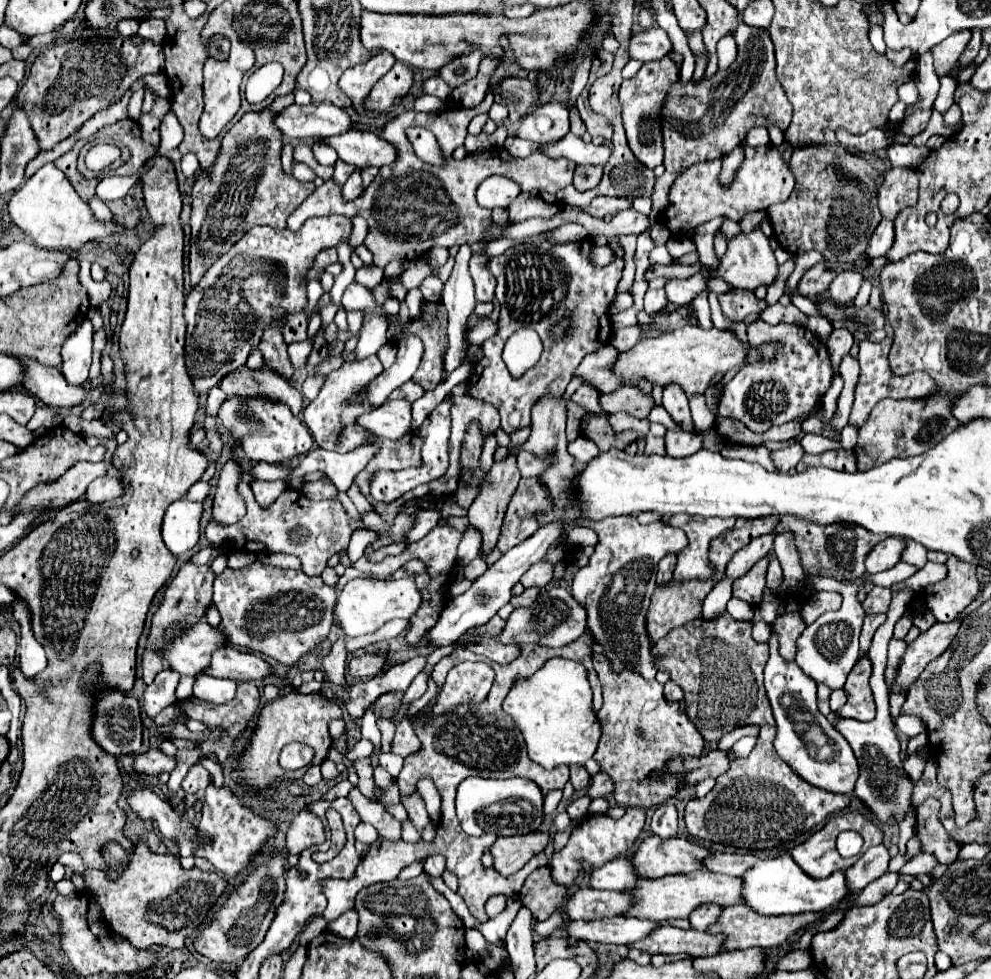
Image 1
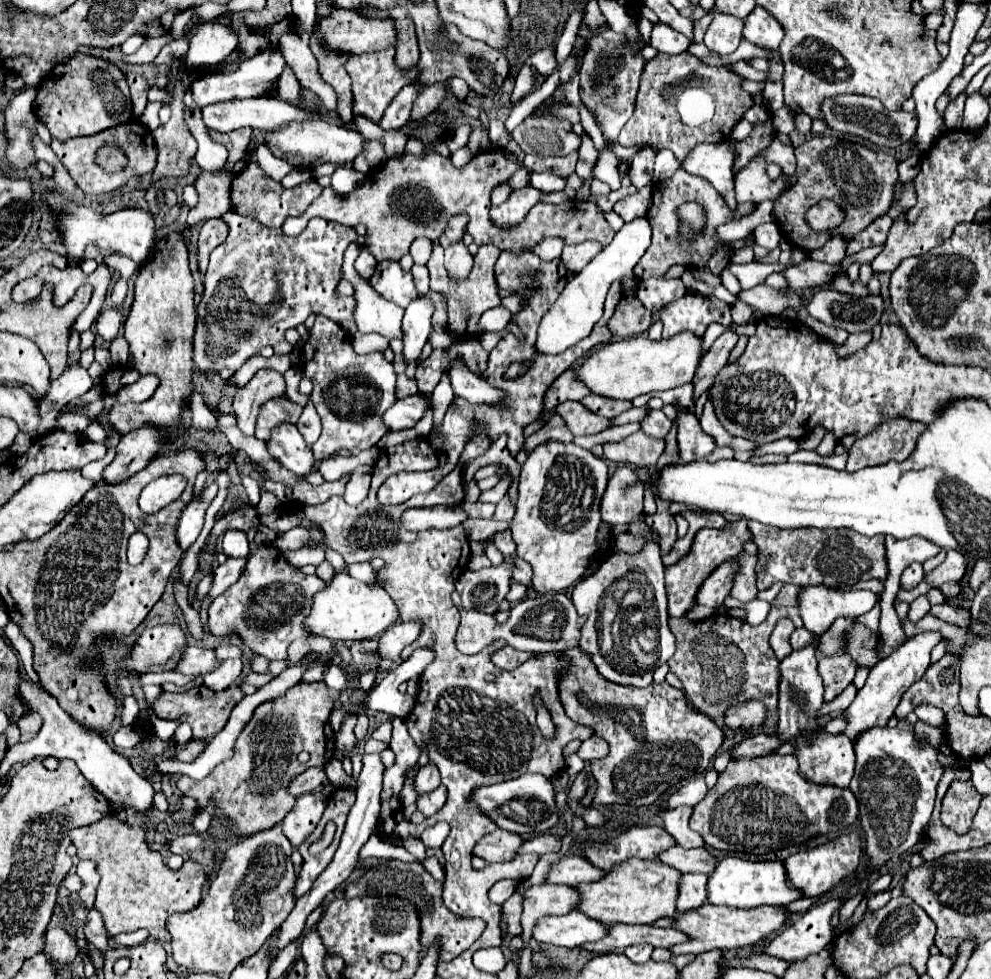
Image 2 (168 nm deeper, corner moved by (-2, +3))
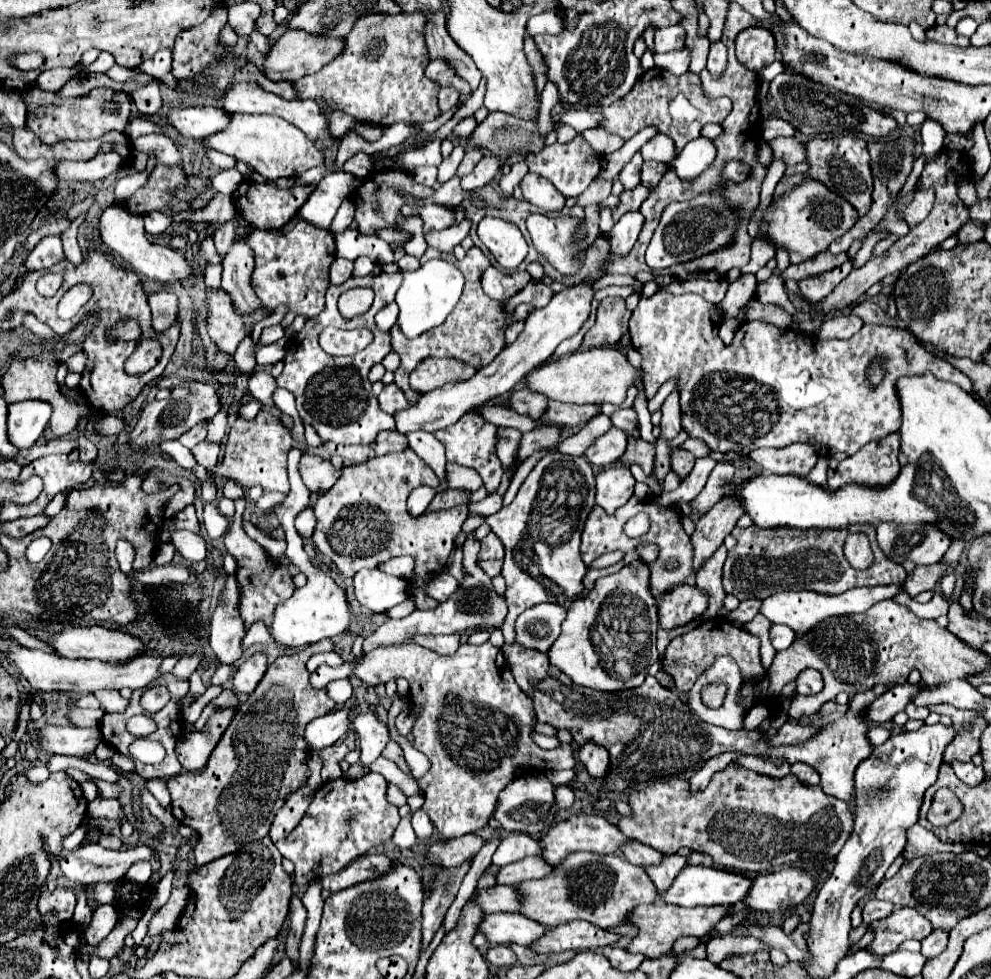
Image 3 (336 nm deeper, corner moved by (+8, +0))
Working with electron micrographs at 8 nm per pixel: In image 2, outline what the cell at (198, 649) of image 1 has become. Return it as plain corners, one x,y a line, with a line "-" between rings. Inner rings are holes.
179,624
147,628
135,642
133,654
125,662
125,668
141,674
175,670
181,660
181,650
187,648
187,638
187,630
183,630

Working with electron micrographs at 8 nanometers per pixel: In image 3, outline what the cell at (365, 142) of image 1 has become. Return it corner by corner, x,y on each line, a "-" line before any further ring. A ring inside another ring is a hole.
229,113
229,125
201,141
201,145
235,157
257,169
267,181
277,181
281,177
293,179
307,169
323,163
323,153
305,137
295,125
287,123
277,115
257,115
257,113

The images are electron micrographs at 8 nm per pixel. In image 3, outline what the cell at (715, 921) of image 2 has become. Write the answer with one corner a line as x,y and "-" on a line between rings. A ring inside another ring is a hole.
655,901
651,905
639,905
627,917
627,921
637,927
637,935
627,945
627,951
643,953
649,959
657,959
663,953
671,951
673,943
679,937
685,935
705,937
707,933
713,931
713,925
725,915
727,915
727,907
675,907
675,905
665,905
663,901

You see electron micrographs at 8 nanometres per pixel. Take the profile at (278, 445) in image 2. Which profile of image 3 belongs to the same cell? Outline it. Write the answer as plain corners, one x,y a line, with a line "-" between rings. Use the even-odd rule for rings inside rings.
317,455
301,457
299,471
301,471
303,483
307,485
307,489
311,493
325,493
325,491
329,491
337,483
337,479
341,477
341,471
333,469
327,459
317,457

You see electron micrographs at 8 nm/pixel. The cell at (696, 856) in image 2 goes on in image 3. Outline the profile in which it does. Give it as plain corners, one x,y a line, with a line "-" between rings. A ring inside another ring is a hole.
627,841
627,843
623,843
621,847
619,847
619,851
621,851
621,855
629,861
629,863
633,863
633,865
657,865
657,861
661,861
661,857
663,857
663,853
659,853
659,851
653,851
653,849
649,849
647,845
643,845
643,843
637,843
637,841

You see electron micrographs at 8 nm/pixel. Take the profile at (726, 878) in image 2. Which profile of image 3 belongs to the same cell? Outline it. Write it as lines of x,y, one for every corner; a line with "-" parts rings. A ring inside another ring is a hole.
685,865
681,869
681,873
673,879
673,883
669,885
669,889
659,891
659,899
671,905
681,905
681,907
697,907
697,905
733,905
737,901
745,899
745,893
749,891
751,879
737,875
737,873
729,873
729,871
721,871
721,869
711,869
705,865

